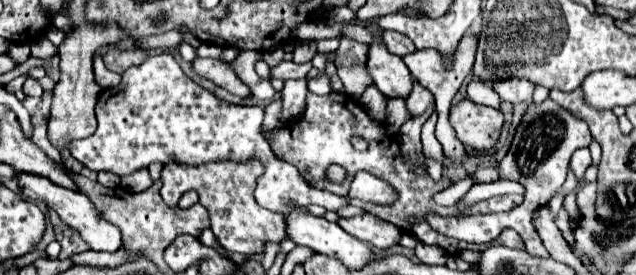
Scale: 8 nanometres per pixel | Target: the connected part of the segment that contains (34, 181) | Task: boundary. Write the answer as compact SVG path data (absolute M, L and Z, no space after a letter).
M18 172L16 180L18 180L18 186L20 186L24 198L30 198L30 200L36 200L36 202L44 202L48 208L56 210L58 216L60 216L60 220L66 226L70 226L72 230L76 230L82 236L82 240L90 246L90 250L114 252L114 250L118 250L118 246L122 246L118 228L114 224L98 218L98 212L94 210L94 206L90 206L90 200L84 194L78 194L76 190L66 190L62 186L56 186L48 178L42 178L42 176L36 176L36 174Z

